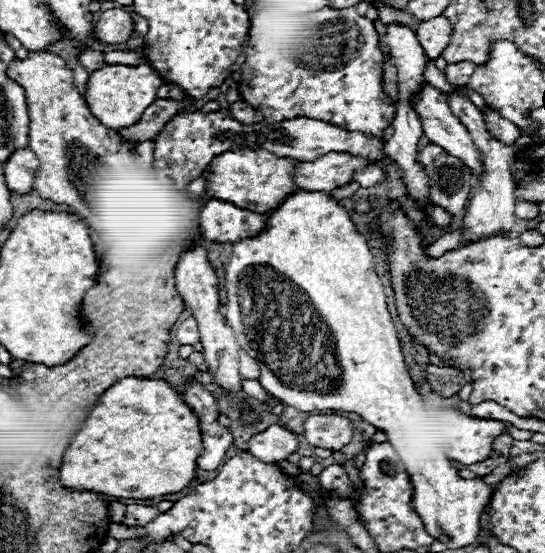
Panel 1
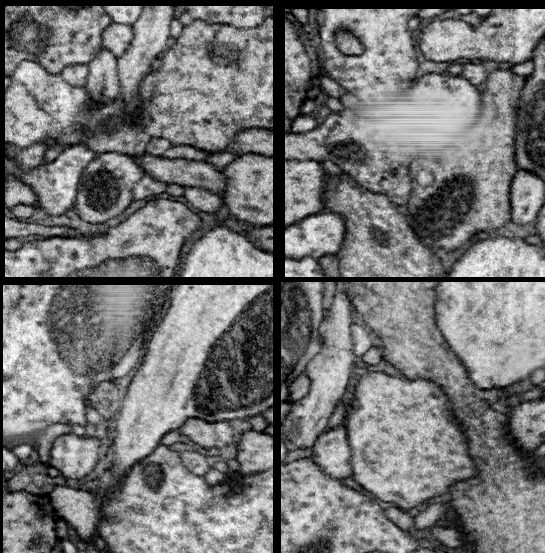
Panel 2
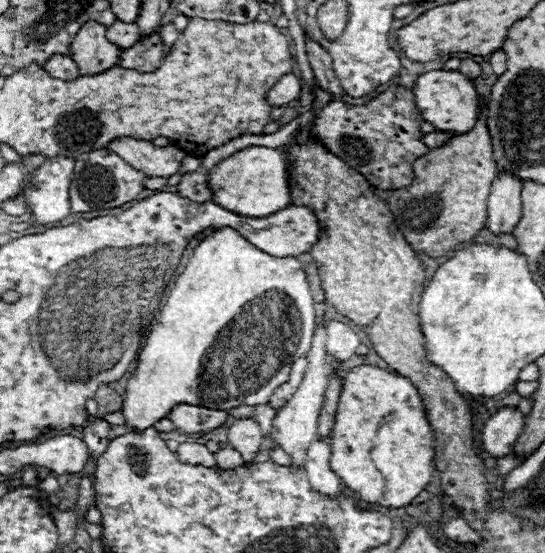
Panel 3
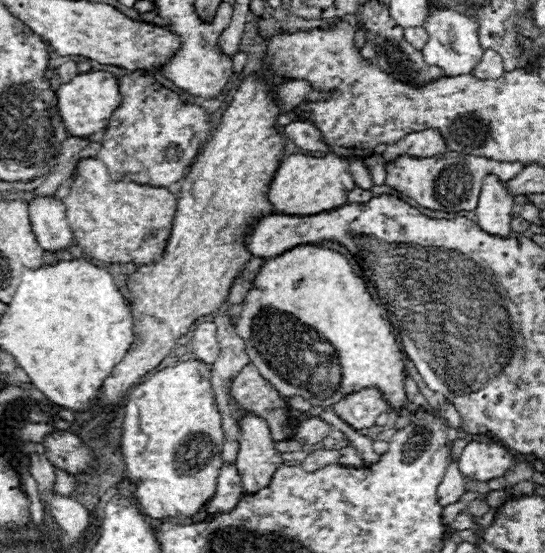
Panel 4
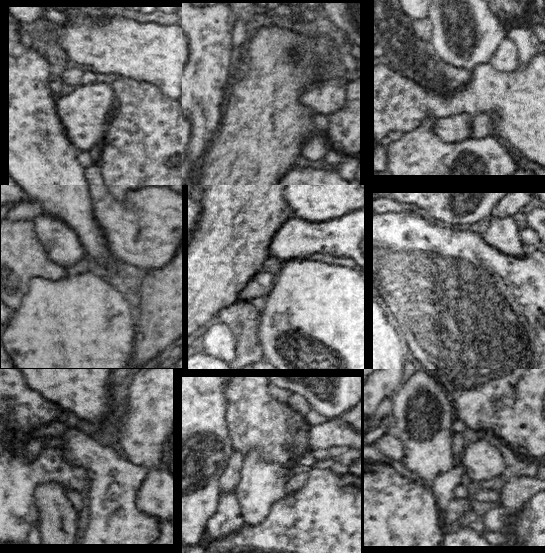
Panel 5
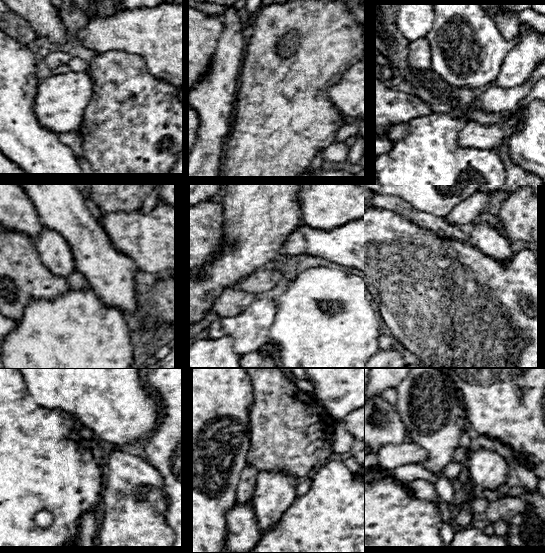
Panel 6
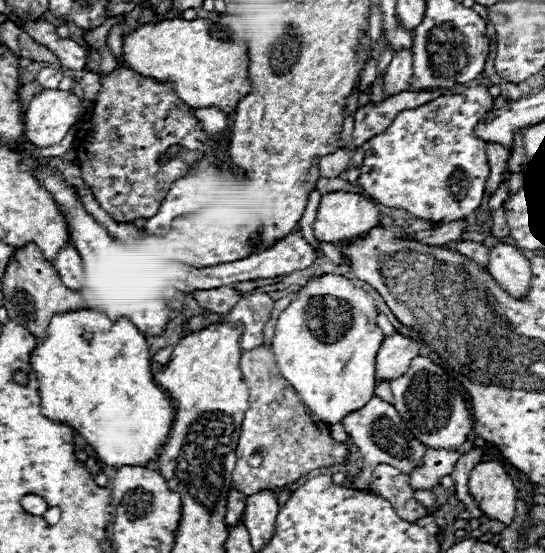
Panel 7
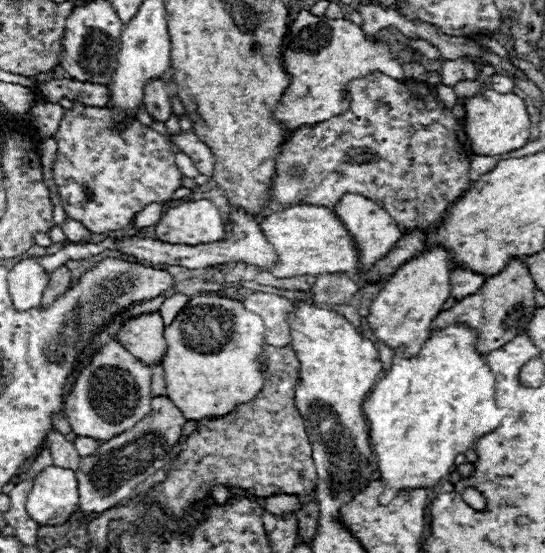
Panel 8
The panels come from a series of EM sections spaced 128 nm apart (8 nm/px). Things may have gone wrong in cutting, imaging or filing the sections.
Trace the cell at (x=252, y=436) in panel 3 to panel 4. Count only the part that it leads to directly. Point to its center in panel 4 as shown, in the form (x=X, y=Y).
(x=311, y=432)

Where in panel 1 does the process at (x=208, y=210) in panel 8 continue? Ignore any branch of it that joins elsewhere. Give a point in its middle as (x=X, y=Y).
(x=258, y=181)

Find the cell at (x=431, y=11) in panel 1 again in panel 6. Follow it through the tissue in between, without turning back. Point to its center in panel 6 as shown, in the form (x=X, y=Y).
(x=415, y=19)

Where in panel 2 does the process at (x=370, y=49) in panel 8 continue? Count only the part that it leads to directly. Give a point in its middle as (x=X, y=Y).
(x=507, y=35)

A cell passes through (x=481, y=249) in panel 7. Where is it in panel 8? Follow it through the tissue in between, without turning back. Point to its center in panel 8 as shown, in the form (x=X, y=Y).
(x=60, y=279)

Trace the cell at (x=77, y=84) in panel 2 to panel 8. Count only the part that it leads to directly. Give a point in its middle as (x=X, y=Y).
(x=27, y=39)

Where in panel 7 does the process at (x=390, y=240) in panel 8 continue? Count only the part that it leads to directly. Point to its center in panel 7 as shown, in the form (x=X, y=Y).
(x=187, y=197)

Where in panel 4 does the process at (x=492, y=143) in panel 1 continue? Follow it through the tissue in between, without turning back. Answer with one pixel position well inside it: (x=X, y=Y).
(x=453, y=45)

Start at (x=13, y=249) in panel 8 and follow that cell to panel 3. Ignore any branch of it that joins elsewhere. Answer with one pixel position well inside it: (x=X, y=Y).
(x=13, y=208)

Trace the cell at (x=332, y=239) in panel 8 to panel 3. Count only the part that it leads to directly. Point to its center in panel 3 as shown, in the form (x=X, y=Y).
(x=446, y=205)

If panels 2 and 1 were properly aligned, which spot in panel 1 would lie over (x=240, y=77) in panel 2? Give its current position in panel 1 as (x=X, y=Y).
(x=308, y=71)

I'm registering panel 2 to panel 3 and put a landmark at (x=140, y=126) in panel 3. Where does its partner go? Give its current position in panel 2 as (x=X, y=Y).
(x=144, y=132)

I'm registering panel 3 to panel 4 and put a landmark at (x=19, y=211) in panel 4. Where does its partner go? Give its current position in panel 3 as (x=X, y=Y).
(x=525, y=211)

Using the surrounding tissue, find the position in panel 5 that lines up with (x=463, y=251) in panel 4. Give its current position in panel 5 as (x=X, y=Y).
(x=472, y=259)

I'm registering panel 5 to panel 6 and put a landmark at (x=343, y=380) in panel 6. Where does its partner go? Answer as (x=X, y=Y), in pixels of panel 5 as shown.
(x=329, y=389)

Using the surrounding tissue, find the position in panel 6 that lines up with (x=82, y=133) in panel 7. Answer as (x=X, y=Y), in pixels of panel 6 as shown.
(x=81, y=121)

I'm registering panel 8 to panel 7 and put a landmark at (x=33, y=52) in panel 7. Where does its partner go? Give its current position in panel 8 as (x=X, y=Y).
(x=511, y=52)

